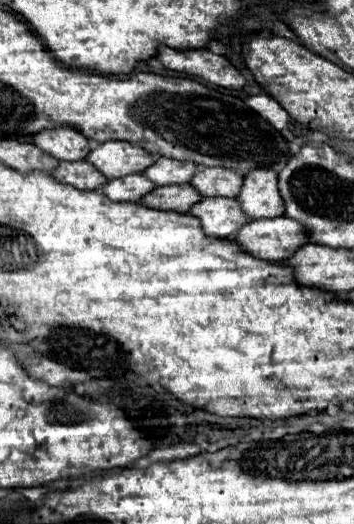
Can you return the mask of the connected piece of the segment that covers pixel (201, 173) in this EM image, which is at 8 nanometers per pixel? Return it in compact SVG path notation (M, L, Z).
M199 167L191 185L203 197L237 197L243 185L243 175L225 167Z

